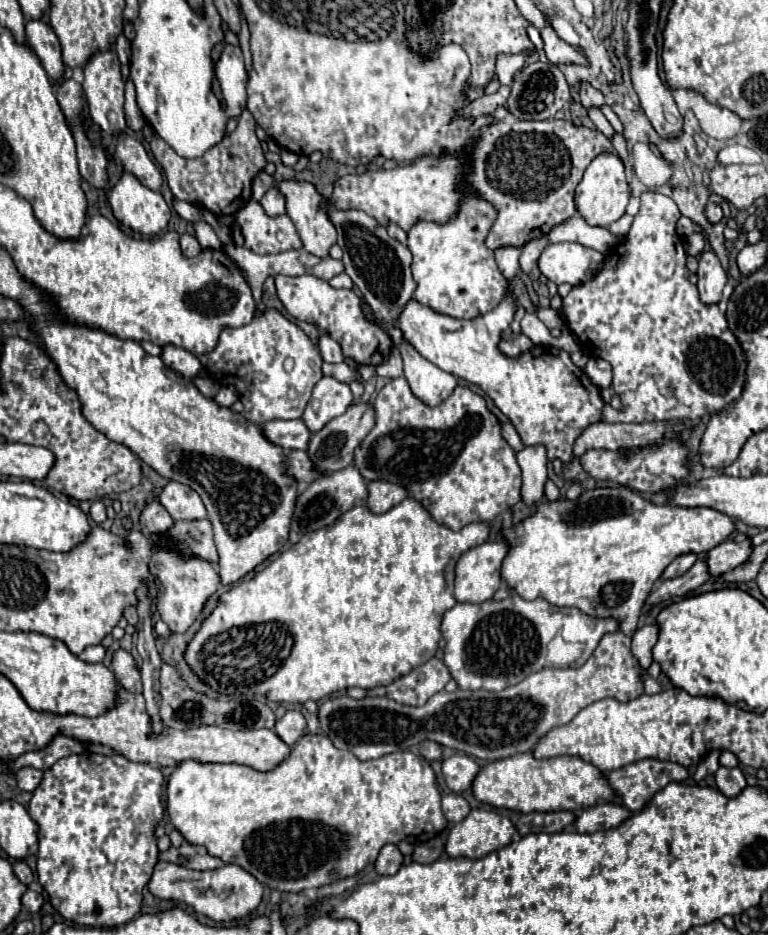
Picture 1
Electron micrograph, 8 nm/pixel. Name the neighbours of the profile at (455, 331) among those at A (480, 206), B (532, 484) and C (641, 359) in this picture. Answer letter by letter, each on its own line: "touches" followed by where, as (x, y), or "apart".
A: touches (453, 316)
B: touches (542, 446)
C: touches (603, 412)

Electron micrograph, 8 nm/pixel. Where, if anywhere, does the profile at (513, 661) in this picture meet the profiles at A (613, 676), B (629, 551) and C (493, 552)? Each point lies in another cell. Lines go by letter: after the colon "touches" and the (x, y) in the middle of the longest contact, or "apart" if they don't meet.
A: touches (540, 669)
B: touches (569, 606)
C: touches (475, 602)

